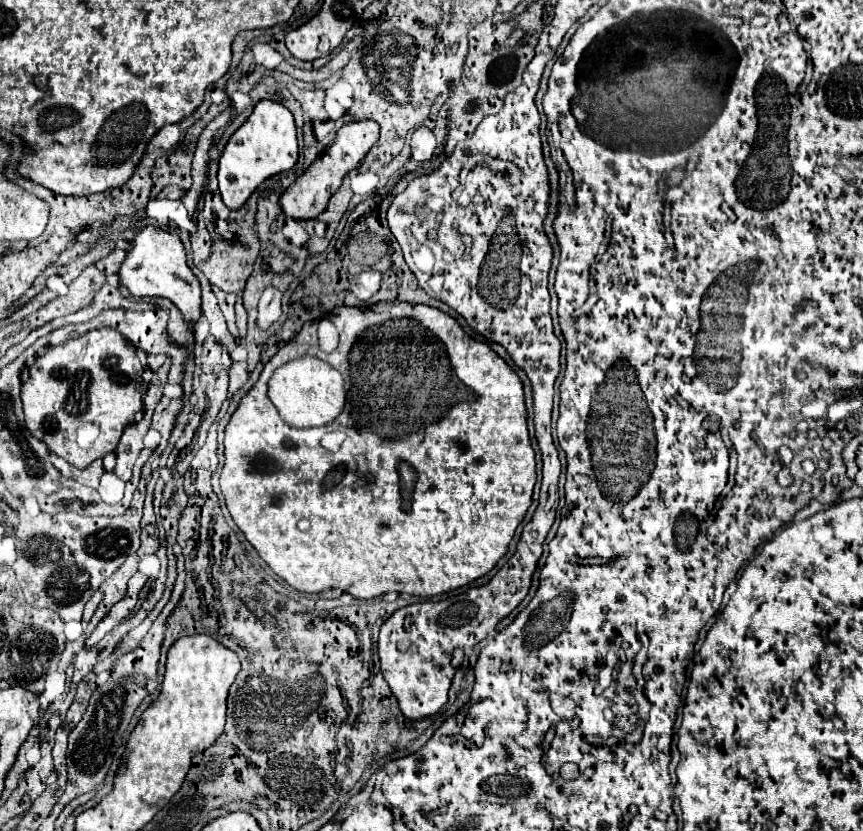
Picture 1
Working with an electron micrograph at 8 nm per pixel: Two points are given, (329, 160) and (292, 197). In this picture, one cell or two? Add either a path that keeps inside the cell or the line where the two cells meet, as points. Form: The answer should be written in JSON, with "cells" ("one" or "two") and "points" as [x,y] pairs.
{"cells":"one","points":[[315,187]]}

